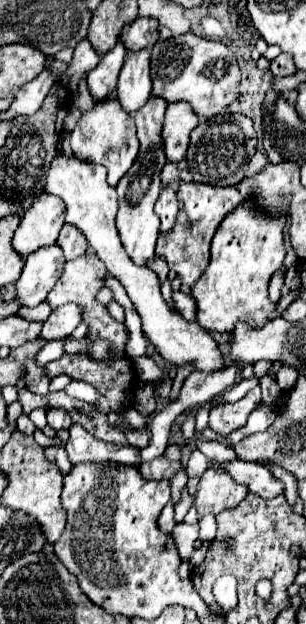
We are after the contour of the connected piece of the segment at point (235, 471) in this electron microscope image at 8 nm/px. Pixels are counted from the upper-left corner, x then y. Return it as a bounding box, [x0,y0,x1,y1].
[209,458,283,498]

